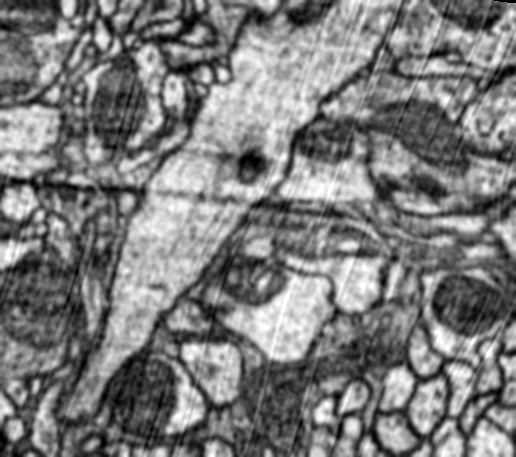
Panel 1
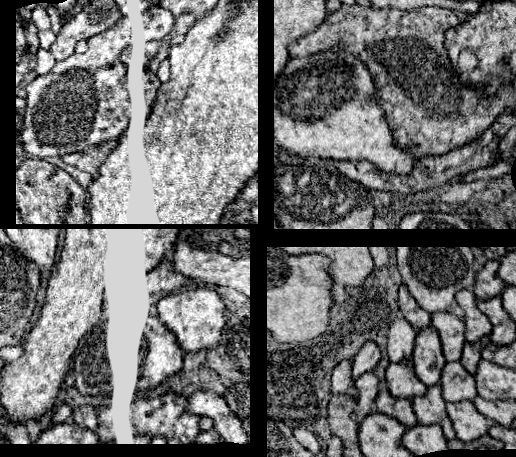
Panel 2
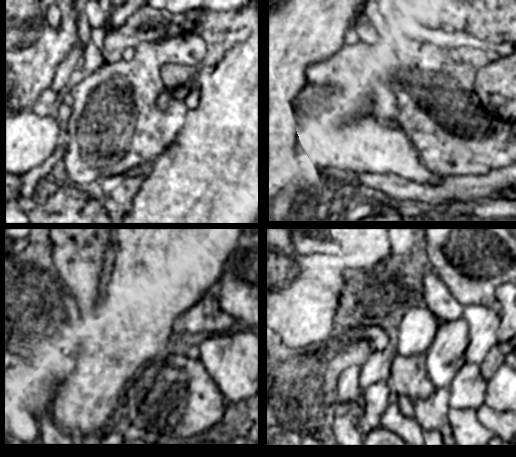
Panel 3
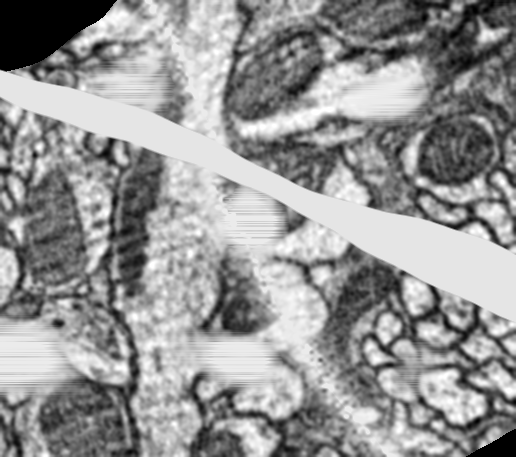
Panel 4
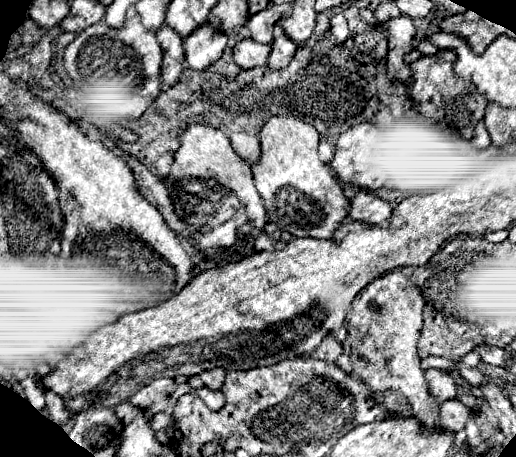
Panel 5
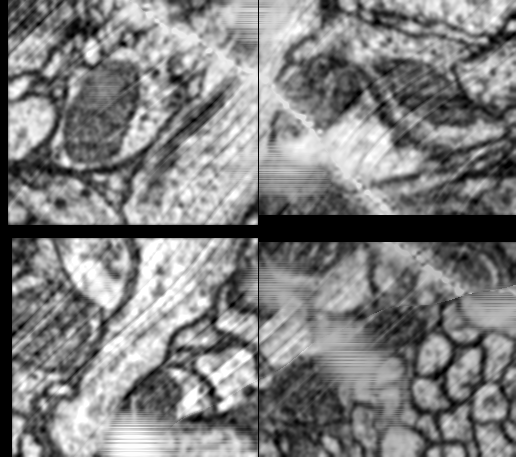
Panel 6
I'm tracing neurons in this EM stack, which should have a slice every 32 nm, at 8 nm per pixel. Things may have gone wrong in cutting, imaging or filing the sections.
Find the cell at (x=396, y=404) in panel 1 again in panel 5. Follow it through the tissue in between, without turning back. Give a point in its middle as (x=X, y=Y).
(x=203, y=46)

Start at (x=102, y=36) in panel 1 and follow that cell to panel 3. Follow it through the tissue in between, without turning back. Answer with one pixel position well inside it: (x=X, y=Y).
(x=93, y=57)

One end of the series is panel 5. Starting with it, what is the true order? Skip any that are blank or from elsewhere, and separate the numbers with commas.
5, 4, 6, 2, 3, 1

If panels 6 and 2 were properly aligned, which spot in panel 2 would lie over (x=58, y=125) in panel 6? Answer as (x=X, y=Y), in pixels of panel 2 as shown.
(x=24, y=123)

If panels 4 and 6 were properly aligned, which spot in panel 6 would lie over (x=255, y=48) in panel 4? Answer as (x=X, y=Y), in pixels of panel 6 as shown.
(x=308, y=58)

